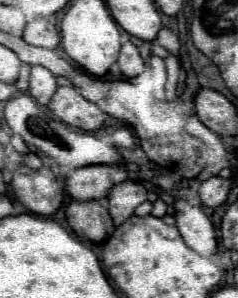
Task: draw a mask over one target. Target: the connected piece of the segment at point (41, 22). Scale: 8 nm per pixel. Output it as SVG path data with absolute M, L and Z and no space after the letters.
M33 19L31 23L27 23L23 31L23 39L31 45L47 47L47 49L53 49L59 45L57 27L49 19Z

